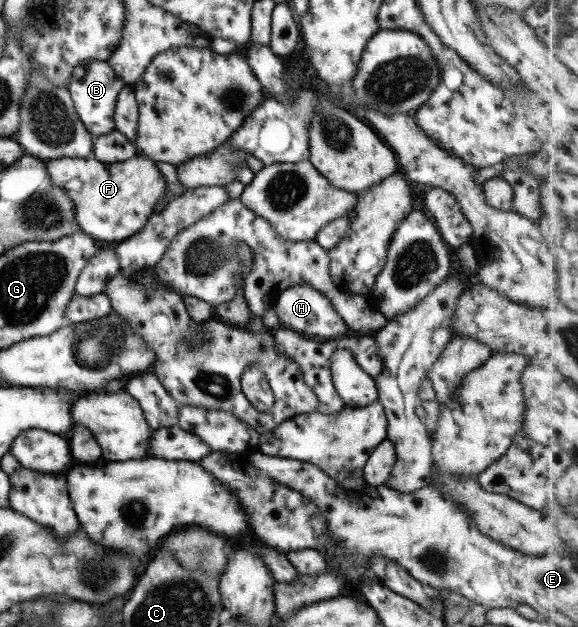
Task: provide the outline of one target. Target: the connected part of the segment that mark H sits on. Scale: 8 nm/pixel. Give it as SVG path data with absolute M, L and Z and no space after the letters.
M295 285L284 290L277 298L276 312L279 322L283 326L288 326L290 329L313 338L318 338L318 336L320 338L338 338L346 332L351 332L346 321L336 312L328 298L309 285Z

